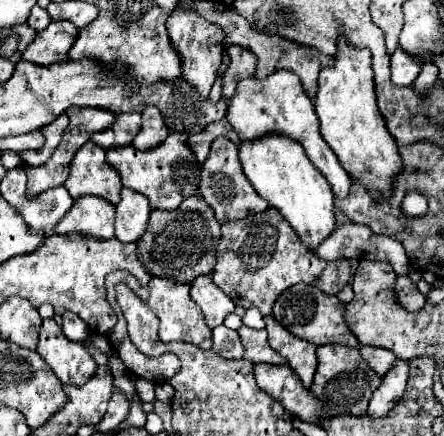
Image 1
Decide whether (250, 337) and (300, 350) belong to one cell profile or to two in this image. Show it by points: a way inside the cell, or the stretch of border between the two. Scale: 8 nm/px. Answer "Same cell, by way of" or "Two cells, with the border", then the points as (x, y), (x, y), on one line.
Two cells, with the border (266, 329), (268, 334), (268, 341), (271, 345), (271, 348), (273, 348), (273, 350), (276, 350), (282, 357), (285, 357), (287, 359), (288, 364)

